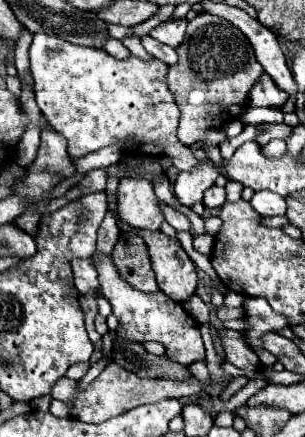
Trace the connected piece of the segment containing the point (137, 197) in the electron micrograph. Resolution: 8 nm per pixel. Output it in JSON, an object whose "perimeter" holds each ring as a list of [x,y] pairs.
{"perimeter":[[[122,178],[118,186],[118,218],[130,226],[160,230],[164,214],[146,178]]]}

